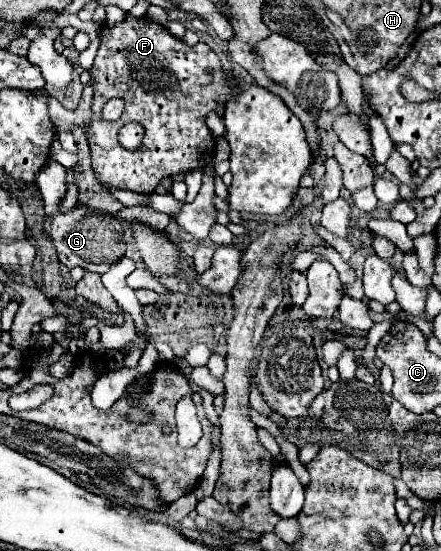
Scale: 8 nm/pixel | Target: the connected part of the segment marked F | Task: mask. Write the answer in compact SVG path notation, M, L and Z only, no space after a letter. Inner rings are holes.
M142 17L142 19L122 19L118 23L100 25L100 47L90 69L92 87L94 87L94 105L92 105L92 125L88 129L92 167L100 183L114 185L118 189L128 189L134 193L152 193L154 187L164 179L176 173L188 173L194 169L204 169L214 159L214 135L206 127L206 115L216 111L216 99L220 95L230 95L230 83L222 75L220 59L216 53L210 53L206 43L194 47L172 37L166 27ZM212 69L212 75L206 71ZM110 97L124 99L124 113L118 121L104 121L100 111ZM136 121L144 127L142 143L136 151L126 151L118 141L118 131L124 123Z

